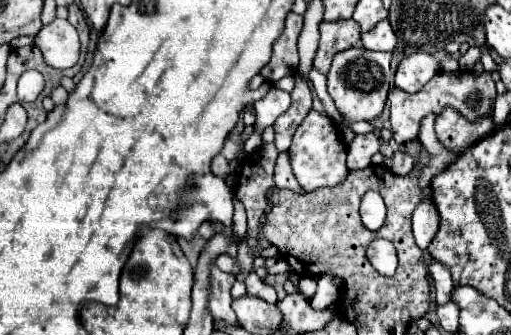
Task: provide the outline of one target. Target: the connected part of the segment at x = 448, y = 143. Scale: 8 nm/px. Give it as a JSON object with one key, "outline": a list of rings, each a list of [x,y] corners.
{"outline":[[[446,107],[446,111],[442,111],[442,115],[438,115],[438,119],[436,119],[438,141],[448,151],[464,151],[478,139],[486,137],[492,129],[494,129],[492,113],[476,119],[476,121],[470,121],[460,111]]]}

